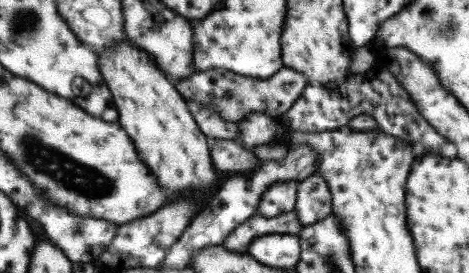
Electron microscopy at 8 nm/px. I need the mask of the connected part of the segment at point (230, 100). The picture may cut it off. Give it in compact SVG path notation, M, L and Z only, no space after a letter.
M285 65L272 78L266 80L247 77L225 68L211 68L197 71L190 78L174 82L188 102L195 101L207 108L210 107L224 119L235 123L242 122L244 118L248 118L248 114L254 114L254 112L262 112L273 118L280 118L289 110L307 85L306 78L300 72Z

